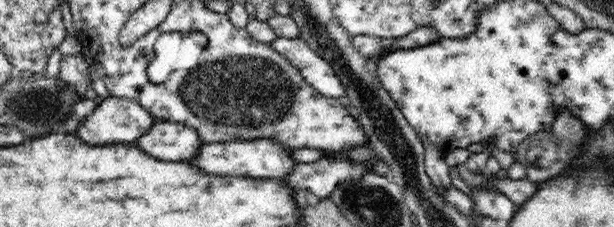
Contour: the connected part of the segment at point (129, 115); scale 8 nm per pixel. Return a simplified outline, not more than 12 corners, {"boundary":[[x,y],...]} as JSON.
{"boundary":[[105,98],[75,136],[133,142],[158,121],[137,100]]}

